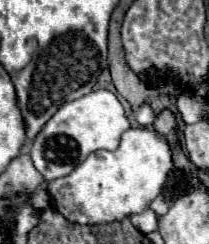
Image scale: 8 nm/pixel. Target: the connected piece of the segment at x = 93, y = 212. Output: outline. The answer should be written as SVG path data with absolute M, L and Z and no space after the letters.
M130 128L124 132L120 146L114 152L110 150L92 152L68 176L52 180L48 184L48 192L54 200L56 210L66 220L72 220L76 224L106 224L112 220L128 218L130 214L144 212L150 206L150 202L162 192L170 170L172 170L172 152L170 152L170 144L166 142L166 138L154 128Z

